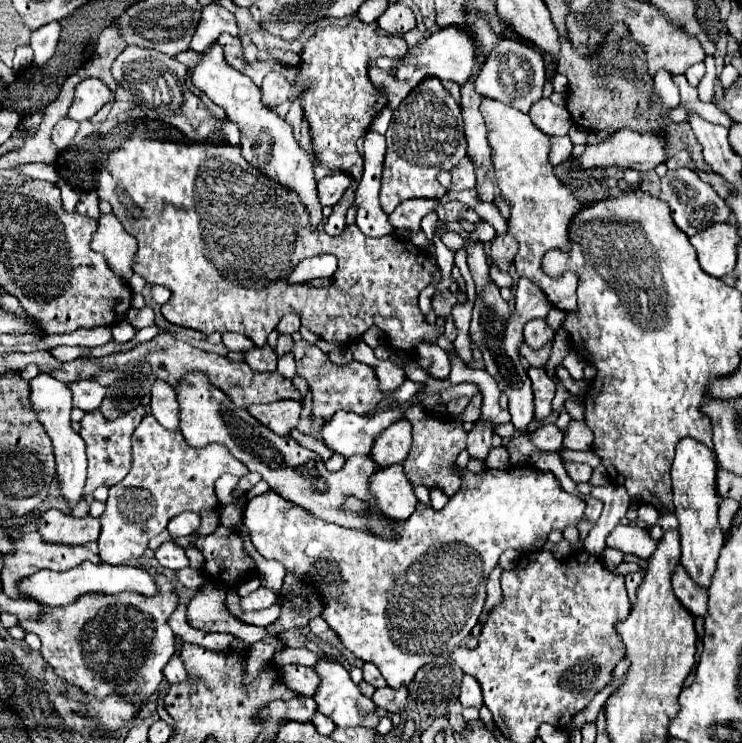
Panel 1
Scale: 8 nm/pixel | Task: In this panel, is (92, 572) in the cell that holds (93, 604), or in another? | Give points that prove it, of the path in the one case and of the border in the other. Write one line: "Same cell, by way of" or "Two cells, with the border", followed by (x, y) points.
Two cells, with the border (45, 606), (67, 607), (78, 601), (80, 597), (92, 593), (117, 595), (123, 592), (134, 592), (148, 597)

